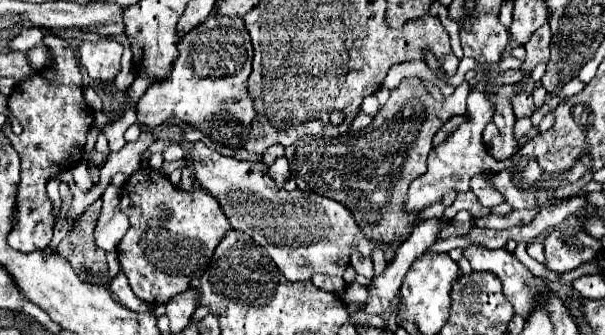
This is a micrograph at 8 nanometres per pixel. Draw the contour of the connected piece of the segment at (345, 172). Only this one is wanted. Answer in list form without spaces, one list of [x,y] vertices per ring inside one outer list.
[[[405,78],[391,90],[389,100],[363,130],[339,134],[335,138],[299,138],[285,150],[297,188],[319,192],[321,196],[337,198],[341,204],[347,204],[363,232],[377,242],[377,248],[381,244],[401,244],[417,220],[417,216],[403,216],[407,188],[411,180],[427,172],[427,154],[433,148],[433,136],[451,116],[463,114],[469,90],[471,86],[463,82],[441,102],[429,94],[421,78]]]

